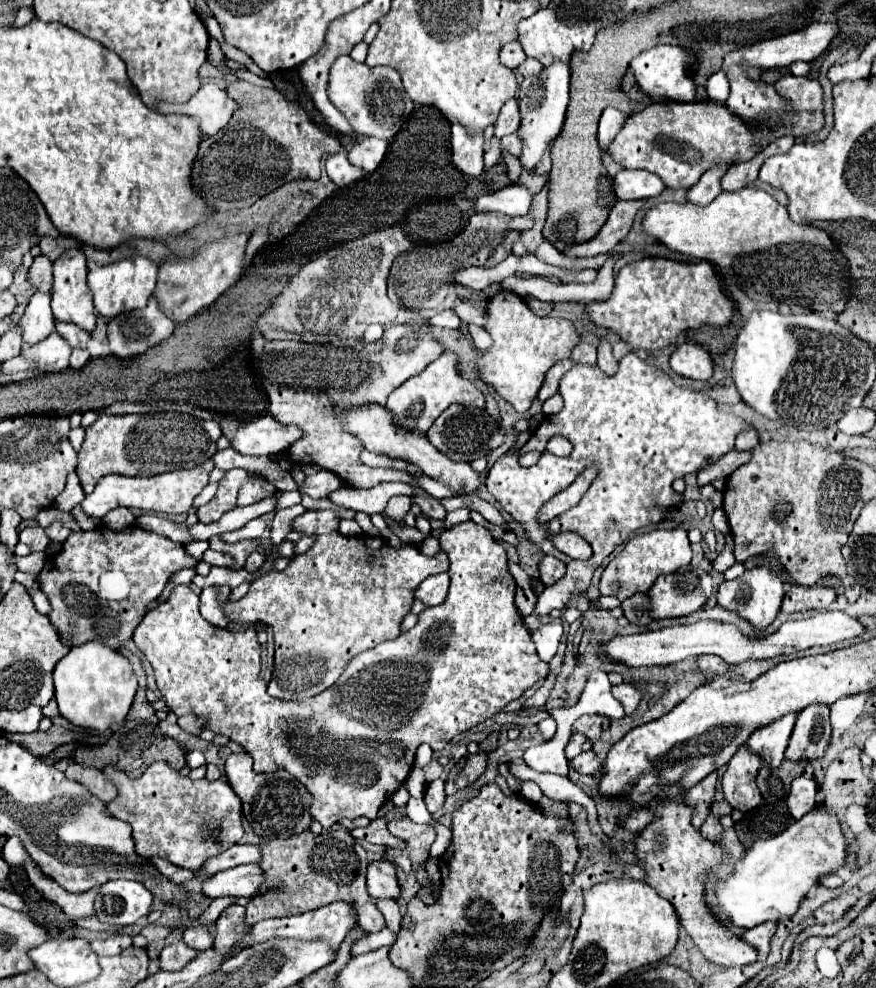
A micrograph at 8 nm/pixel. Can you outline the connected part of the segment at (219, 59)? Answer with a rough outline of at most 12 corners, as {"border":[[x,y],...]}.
{"border":[[210,40],[208,60],[224,66],[226,56],[218,40]]}

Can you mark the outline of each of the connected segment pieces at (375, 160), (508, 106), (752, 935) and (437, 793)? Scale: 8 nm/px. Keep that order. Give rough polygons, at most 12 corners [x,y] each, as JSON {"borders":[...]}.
{"borders":[[[366,138],[348,158],[364,172],[374,172],[388,142]],[[516,98],[508,100],[496,120],[494,136],[518,130]],[[776,922],[754,926],[744,932],[760,956],[768,956]],[[444,780],[428,784],[424,804],[430,814],[442,808]]]}

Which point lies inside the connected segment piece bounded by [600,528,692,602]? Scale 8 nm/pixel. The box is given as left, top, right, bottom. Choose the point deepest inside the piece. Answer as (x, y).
(647, 556)

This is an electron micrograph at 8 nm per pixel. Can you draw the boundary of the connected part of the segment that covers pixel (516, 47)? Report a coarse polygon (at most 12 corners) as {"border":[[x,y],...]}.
{"border":[[510,42],[500,52],[500,62],[516,70],[524,60],[520,42]]}

